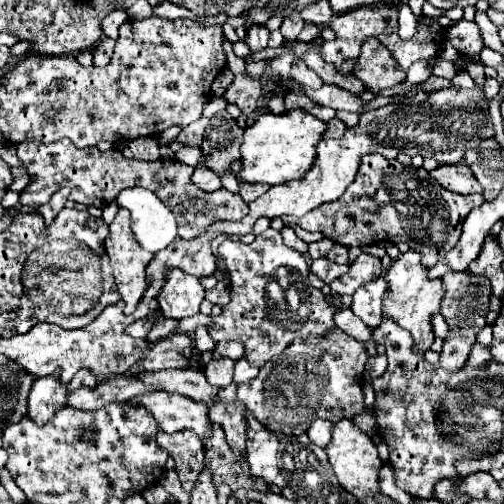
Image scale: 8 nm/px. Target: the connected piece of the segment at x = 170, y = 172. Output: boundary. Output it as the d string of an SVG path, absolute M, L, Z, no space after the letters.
M36 138L28 142L16 144L18 158L22 160L22 166L28 170L28 174L34 178L20 194L20 204L24 206L42 206L48 202L48 198L58 192L60 188L70 188L70 200L104 208L110 202L114 202L116 194L124 188L142 186L152 190L178 218L178 236L184 240L200 236L208 226L212 226L218 220L240 220L248 214L246 202L240 198L240 194L228 192L224 188L216 190L216 194L208 194L200 190L192 180L194 168L188 164L182 164L178 160L166 160L160 158L156 162L144 162L144 160L128 160L118 150L100 152L98 148L76 148L68 138L62 138L52 144L36 142Z

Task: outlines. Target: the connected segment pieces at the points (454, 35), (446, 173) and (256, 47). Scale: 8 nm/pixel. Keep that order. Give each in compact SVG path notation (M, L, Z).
M464 18L458 24L450 26L446 36L452 42L452 46L468 58L478 58L480 50L484 48L484 42L482 42L476 22L468 22Z
M442 164L430 176L444 188L458 194L482 194L482 186L466 164Z
M254 23L247 29L244 42L250 46L252 52L260 52L268 46L268 34L270 34L268 28Z

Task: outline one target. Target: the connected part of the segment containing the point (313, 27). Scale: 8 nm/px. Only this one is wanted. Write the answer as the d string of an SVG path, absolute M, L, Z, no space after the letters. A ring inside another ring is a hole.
M306 22L302 32L298 34L298 42L312 42L316 38L320 38L320 28L314 22Z

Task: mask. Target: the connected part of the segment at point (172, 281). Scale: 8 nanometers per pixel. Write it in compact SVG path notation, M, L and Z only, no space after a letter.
M178 268L168 274L168 280L158 294L158 304L164 316L176 320L196 316L200 312L202 300L204 300L204 286L200 284L200 280Z

